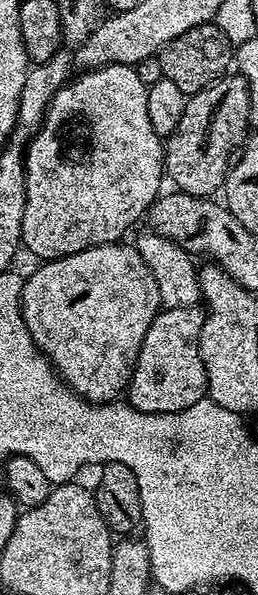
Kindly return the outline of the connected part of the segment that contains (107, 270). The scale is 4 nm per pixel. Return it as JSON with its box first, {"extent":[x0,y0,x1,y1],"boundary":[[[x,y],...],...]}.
{"extent":[23,243,161,403],"boundary":[[[112,243],[109,245],[98,245],[97,247],[89,247],[85,251],[77,251],[70,253],[64,257],[55,257],[52,261],[44,261],[31,274],[26,274],[23,283],[23,318],[25,319],[25,327],[29,331],[29,335],[33,339],[33,343],[37,346],[40,353],[51,363],[51,368],[59,374],[59,377],[68,387],[74,391],[77,396],[84,397],[86,401],[96,403],[111,403],[116,400],[115,397],[124,392],[127,384],[131,382],[131,372],[135,369],[137,363],[137,355],[141,351],[141,343],[145,343],[145,331],[149,331],[149,323],[153,323],[155,316],[161,312],[159,304],[159,292],[157,291],[157,279],[153,279],[153,271],[149,271],[149,267],[145,267],[145,259],[141,259],[141,255],[130,244]]]}

